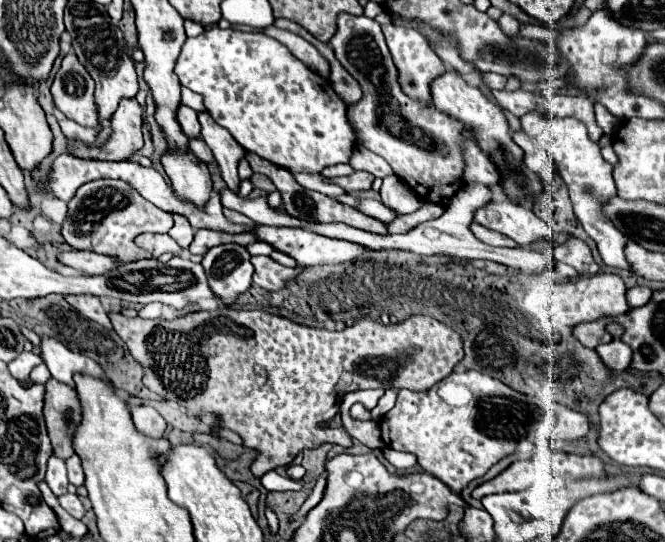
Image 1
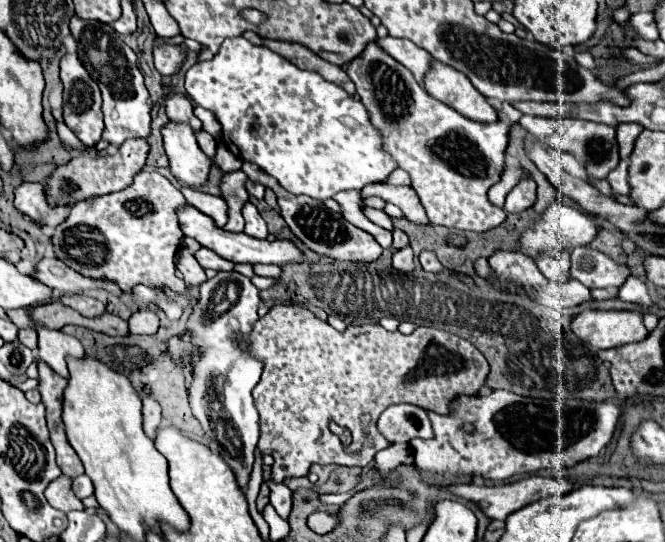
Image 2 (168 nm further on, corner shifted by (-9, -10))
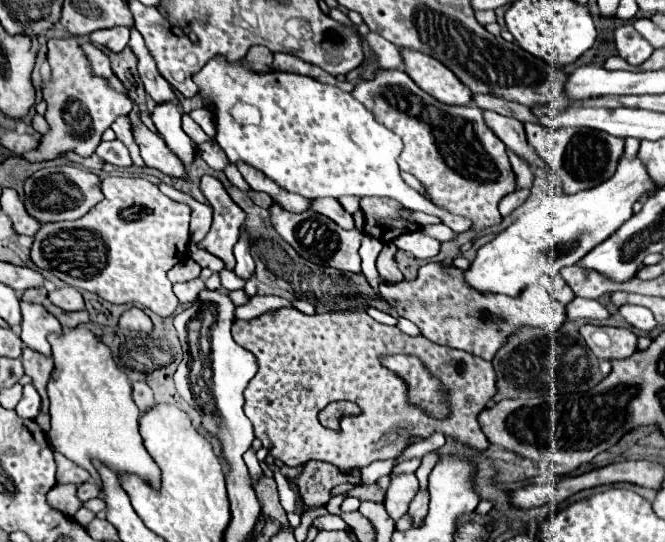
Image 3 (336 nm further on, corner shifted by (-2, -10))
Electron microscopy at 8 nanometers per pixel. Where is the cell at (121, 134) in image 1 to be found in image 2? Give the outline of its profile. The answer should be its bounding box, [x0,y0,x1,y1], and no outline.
[46,108,150,204]

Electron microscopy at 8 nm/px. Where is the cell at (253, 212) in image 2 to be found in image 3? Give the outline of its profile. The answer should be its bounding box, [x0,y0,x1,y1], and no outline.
[233,236,255,282]

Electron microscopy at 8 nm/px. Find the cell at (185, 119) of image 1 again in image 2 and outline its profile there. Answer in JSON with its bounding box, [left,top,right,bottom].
[166,94,202,132]

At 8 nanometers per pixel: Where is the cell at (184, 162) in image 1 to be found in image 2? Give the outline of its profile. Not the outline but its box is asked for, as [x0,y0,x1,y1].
[162,124,212,188]

